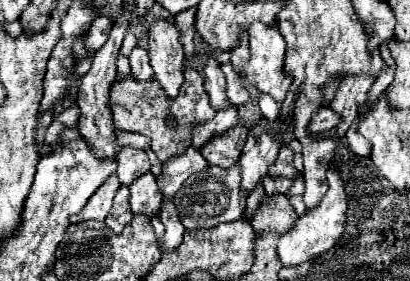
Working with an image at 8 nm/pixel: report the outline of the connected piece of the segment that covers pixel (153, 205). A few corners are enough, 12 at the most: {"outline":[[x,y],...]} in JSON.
{"outline":[[153,174],[131,186],[133,214],[157,216],[163,194]]}

